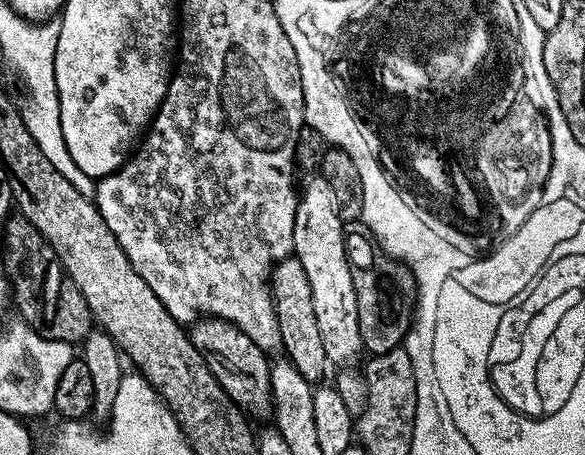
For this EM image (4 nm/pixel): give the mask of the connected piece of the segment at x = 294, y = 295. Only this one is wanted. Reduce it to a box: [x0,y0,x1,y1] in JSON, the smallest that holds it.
[271,256,327,384]

